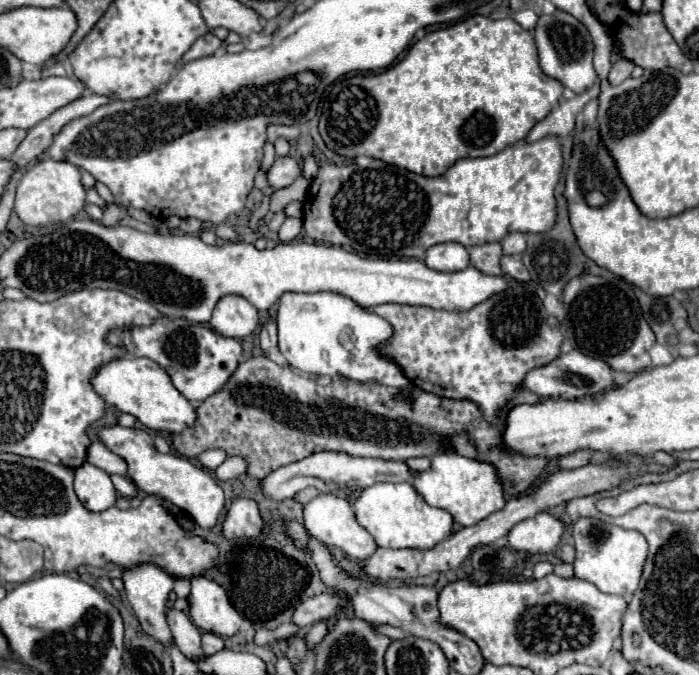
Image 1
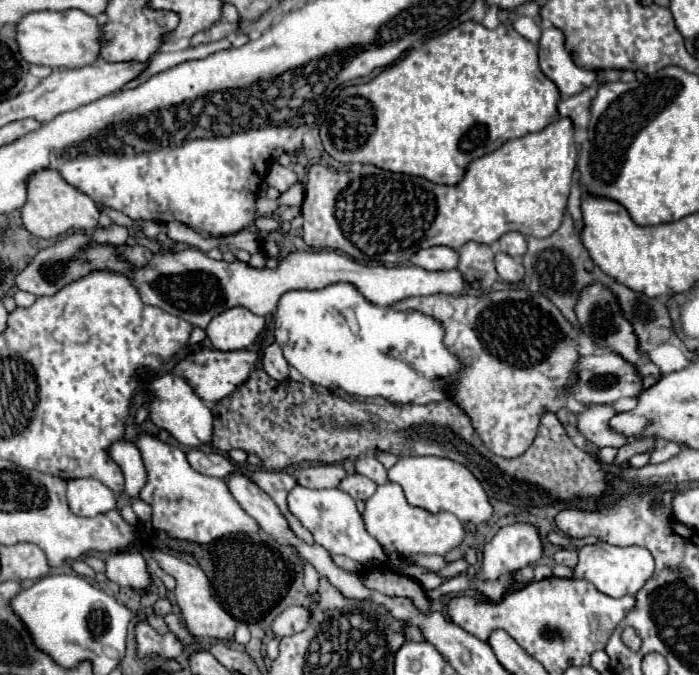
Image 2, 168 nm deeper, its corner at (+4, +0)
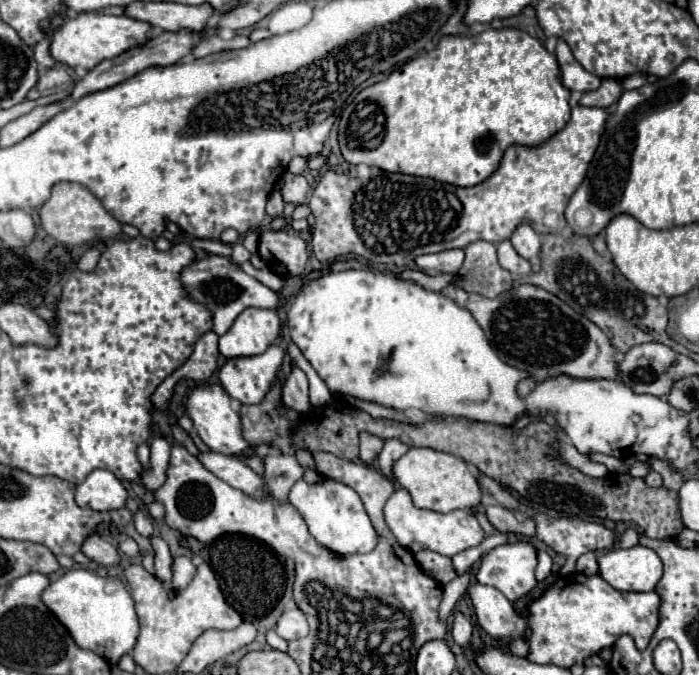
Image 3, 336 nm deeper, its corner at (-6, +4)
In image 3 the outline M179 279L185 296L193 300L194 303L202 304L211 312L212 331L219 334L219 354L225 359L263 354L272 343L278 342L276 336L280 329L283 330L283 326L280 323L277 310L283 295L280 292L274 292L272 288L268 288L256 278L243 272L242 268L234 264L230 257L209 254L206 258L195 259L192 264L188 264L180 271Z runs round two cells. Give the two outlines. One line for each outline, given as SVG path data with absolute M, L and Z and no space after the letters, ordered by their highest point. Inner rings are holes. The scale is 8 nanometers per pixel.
M209 254L206 258L195 259L192 264L188 264L180 271L179 279L185 296L193 300L194 303L202 304L211 312L212 331L219 335L228 331L245 308L278 310L283 297L280 292L274 292L272 288L268 288L256 278L243 272L242 268L234 264L228 256Z
M245 308L234 320L228 331L219 335L219 354L225 359L263 354L272 343L278 342L276 336L278 336L280 329L283 330L280 322L277 309Z

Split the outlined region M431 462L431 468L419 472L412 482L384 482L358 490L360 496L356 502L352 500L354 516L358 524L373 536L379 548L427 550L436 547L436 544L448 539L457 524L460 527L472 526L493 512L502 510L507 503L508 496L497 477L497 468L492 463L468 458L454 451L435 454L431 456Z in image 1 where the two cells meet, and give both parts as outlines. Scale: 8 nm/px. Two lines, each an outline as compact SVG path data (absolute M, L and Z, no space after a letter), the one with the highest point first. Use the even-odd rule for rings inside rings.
M454 451L435 454L431 456L431 462L431 468L419 472L411 484L430 506L450 513L455 525L472 526L493 512L502 510L507 503L508 496L497 477L497 468L492 463L468 458Z
M411 482L373 484L358 490L357 494L360 496L356 502L352 500L356 521L373 536L379 548L427 550L448 539L456 527L451 514L430 506Z

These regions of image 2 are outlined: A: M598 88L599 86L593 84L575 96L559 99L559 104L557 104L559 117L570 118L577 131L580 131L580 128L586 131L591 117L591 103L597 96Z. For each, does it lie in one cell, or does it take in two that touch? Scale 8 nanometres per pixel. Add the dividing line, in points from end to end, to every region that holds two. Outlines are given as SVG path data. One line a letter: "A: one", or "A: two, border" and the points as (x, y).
A: one

